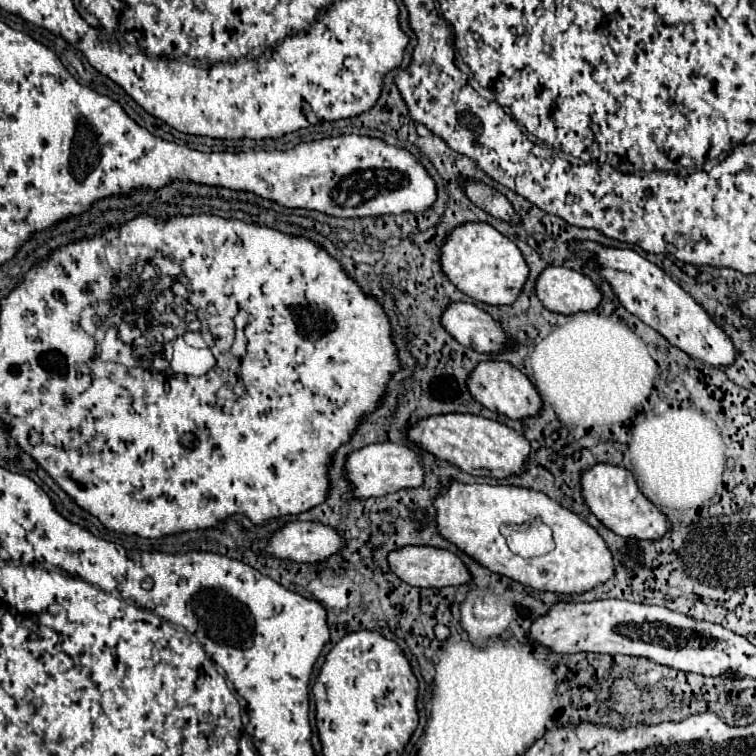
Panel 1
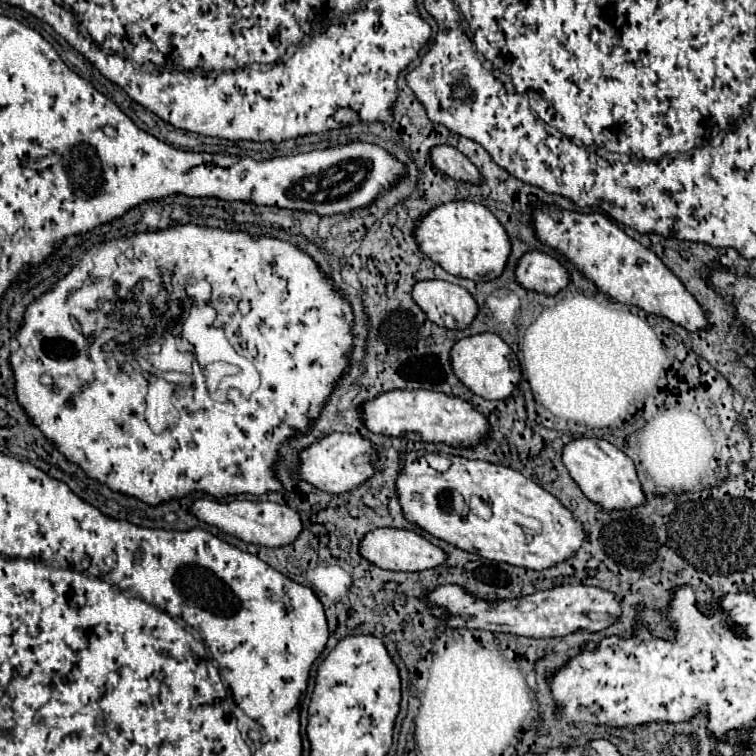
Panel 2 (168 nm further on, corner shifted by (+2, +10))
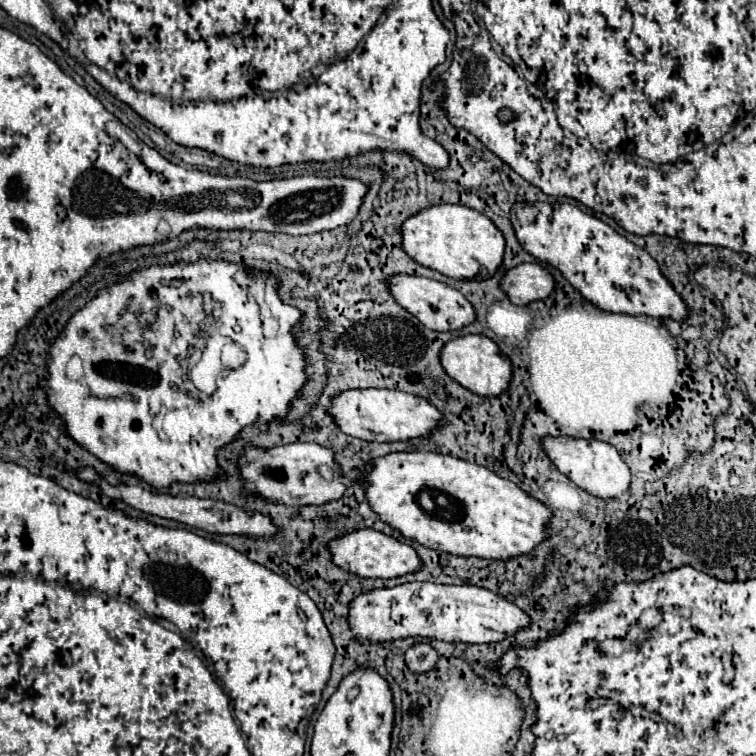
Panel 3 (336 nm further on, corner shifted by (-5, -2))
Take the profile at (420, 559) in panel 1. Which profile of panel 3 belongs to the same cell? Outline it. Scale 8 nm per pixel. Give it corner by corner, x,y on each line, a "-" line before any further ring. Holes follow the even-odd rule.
370,528
356,530
338,540
332,540
330,550
336,566
340,566
342,570
350,570
352,574
362,578
398,578
398,576
422,570
422,560
410,544
398,542
392,536

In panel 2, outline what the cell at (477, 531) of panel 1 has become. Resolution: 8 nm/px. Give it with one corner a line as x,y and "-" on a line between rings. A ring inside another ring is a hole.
427,450
401,452
401,456
405,464
397,472
397,498
401,500
403,516
451,546
489,560
531,570
545,570
569,558
585,540
585,532
575,522
571,512
563,508
553,494
517,470
483,460
451,456
451,468
447,472
437,472
425,460
-
471,496
483,498
483,502
489,504
489,520
477,518
471,512
-
445,498
449,498
449,504
441,502
-
523,526
539,528
539,532
525,534

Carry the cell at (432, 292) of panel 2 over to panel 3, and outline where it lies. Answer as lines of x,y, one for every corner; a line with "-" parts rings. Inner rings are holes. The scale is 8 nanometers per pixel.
400,274
400,276
392,276
388,280
388,284
390,284
390,292
396,296
396,302
402,308
406,308
408,312
412,312
424,326
428,326
436,332
460,330
460,328
464,328
476,320
472,304
458,290
454,290
442,282
422,278
422,276

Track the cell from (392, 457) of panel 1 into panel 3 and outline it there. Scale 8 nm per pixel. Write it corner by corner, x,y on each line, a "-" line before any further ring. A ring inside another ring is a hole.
316,442
286,444
272,450
258,450
246,446
246,454
240,460
240,472
246,480
248,492
256,492
268,500
286,506
322,506
340,500
346,492
346,484
340,482
340,466
336,462
334,450
320,446

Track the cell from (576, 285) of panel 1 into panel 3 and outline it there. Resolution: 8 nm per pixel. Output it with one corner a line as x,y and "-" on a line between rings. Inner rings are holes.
520,264
508,270
500,284
510,302
518,306
526,306
534,300
544,300
556,288
554,276
540,264

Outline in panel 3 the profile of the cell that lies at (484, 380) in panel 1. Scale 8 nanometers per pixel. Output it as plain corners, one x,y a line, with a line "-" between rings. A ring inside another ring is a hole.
468,334
468,336
462,336
462,338
448,342
444,346
444,352
442,352
442,364
452,380
456,380
458,384
462,384
464,388
468,388
470,392
474,392
478,396
484,396
484,398
502,396
510,388
512,364
500,352
496,342
486,338
486,336

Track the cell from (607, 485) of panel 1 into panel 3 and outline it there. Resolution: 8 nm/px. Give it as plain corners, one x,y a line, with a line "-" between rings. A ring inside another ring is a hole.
544,438
542,442
548,458
556,464
556,468
566,474
578,488
592,496
600,496
604,500
620,498
630,494
630,468
618,454
618,450
600,440
576,440
576,438

